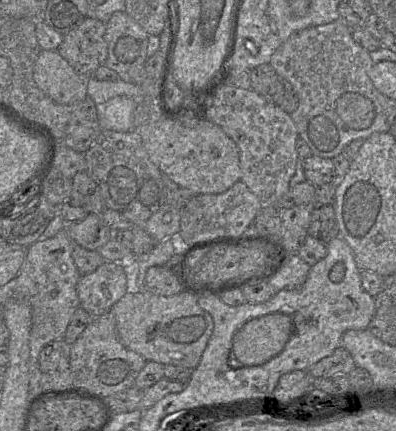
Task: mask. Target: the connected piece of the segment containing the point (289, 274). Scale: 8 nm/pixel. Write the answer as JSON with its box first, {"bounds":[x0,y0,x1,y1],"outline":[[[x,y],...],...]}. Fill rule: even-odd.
{"bounds":[269,253,311,293],"outline":[[[286,253],[279,266],[271,274],[269,285],[274,293],[283,289],[299,288],[306,281],[310,268],[311,266],[297,253]]]}

